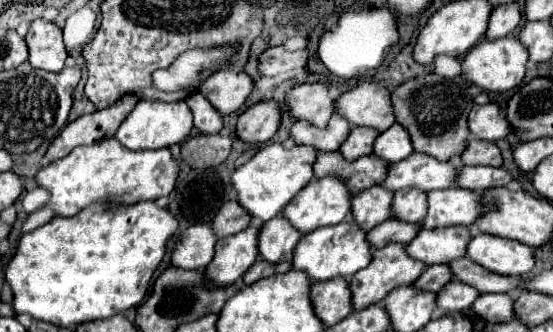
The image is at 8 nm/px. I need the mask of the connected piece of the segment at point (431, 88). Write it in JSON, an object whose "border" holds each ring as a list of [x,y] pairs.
{"border":[[[437,74],[411,78],[391,92],[391,102],[395,120],[407,128],[415,152],[435,156],[437,160],[449,160],[465,150],[469,136],[467,114],[473,106],[473,98],[469,96],[469,84],[461,76],[453,80],[441,78]]]}

